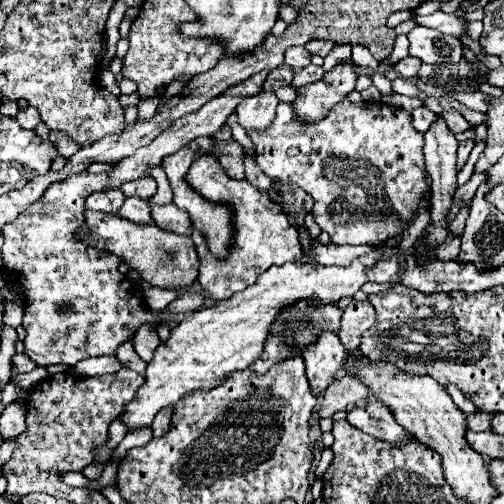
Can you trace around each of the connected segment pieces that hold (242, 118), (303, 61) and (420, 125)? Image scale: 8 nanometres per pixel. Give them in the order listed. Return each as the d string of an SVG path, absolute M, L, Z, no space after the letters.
M262 90L260 94L252 96L252 100L244 100L244 104L240 104L240 108L236 108L238 124L246 132L266 130L272 126L272 122L276 118L276 106L278 106L276 94Z
M288 48L284 64L290 66L292 70L300 70L310 64L310 52L306 48Z
M420 106L420 108L416 108L416 110L412 112L412 126L414 126L418 132L426 132L434 118L436 118L436 114L434 114L432 110L428 110L426 106Z

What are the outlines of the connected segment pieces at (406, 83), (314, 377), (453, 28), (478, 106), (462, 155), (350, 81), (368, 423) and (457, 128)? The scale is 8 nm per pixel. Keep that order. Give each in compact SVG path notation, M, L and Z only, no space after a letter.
M394 78L392 80L392 90L398 94L406 94L406 96L420 96L418 88L414 86L412 80L404 80L404 78Z
M324 332L320 340L302 354L306 362L306 376L314 394L322 394L332 382L346 360L346 348L336 334Z
M440 10L430 14L430 16L418 16L416 20L422 26L436 28L436 30L440 30L444 34L452 34L452 36L458 36L458 38L468 30L468 22L462 16L446 14L446 12L440 12Z
M480 90L478 92L470 92L470 94L454 92L454 98L458 102L462 102L462 104L466 104L472 110L478 110L478 112L486 112L486 108L488 108L488 100L486 100L486 96Z
M464 140L464 142L460 142L460 146L458 146L458 162L456 162L456 168L458 168L458 170L466 164L472 148L474 148L474 140Z
M348 58L336 64L332 70L328 70L322 76L322 80L298 88L296 98L292 102L296 118L304 124L310 124L312 120L322 120L328 110L332 110L338 102L348 98L348 94L356 88L356 78L358 66L352 58Z
M378 400L368 402L366 406L356 406L348 412L348 422L356 426L358 430L372 434L378 440L384 440L388 444L398 444L404 446L414 438L404 426L400 426L394 418L394 414Z
M456 110L442 112L442 116L444 116L444 120L446 120L448 128L450 128L454 134L458 134L458 132L464 132L464 130L472 128L472 124L470 124L470 122L460 114L460 112L456 112Z

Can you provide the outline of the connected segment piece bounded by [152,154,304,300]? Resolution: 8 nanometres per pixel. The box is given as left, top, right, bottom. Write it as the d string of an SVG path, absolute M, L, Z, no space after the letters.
M202 154L192 164L186 180L206 200L226 202L226 204L232 206L236 236L234 236L234 248L232 248L230 258L228 260L216 260L208 252L204 236L192 228L188 212L176 208L174 204L152 206L152 218L162 228L166 228L170 232L176 232L176 234L186 234L186 236L190 236L194 240L196 252L198 252L198 258L200 258L198 282L210 294L212 300L216 300L216 292L224 292L226 286L232 286L232 284L254 284L256 276L260 276L264 270L268 270L274 264L300 262L302 260L304 252L300 248L298 230L290 224L290 216L286 212L282 212L278 202L272 202L268 196L264 196L264 192L260 192L258 188L248 184L248 180L238 182L238 180L228 178L224 168L208 154Z

